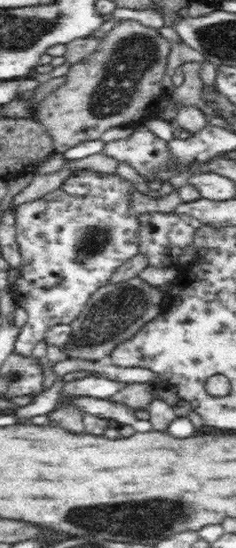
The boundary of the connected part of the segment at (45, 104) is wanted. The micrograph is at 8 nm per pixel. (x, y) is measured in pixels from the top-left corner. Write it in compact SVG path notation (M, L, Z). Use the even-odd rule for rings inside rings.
M134 20L119 21L97 49L72 64L64 85L34 105L34 117L50 131L58 155L84 141L98 141L114 127L134 127L156 117L163 105L162 78L170 53L169 40Z

